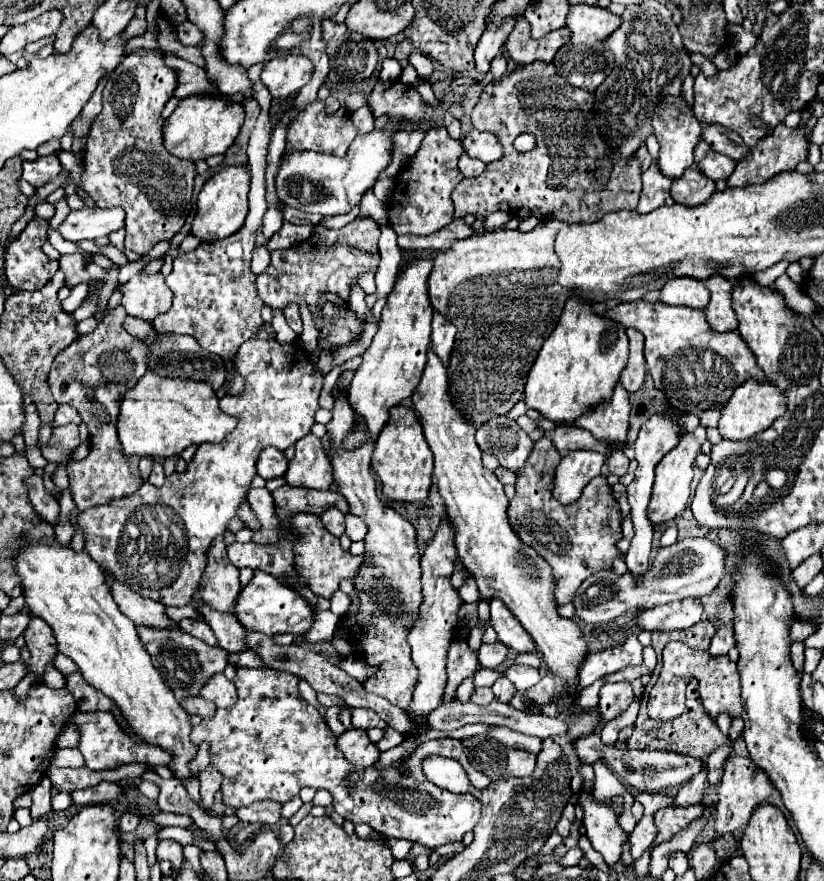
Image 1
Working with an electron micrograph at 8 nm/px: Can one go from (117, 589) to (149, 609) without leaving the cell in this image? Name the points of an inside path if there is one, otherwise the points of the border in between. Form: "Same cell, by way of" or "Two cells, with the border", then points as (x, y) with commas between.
Same cell, by way of (131, 600)

